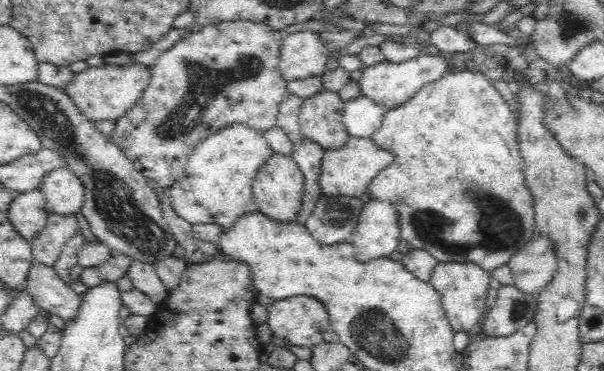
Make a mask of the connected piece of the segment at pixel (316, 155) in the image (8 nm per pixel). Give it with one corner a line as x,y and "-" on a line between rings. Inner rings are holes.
303,138
296,143
291,153
291,158
297,163
298,169
304,176
304,191
300,211
295,221
305,225
308,217
316,207
322,196
322,188
318,186
320,167
326,149
311,139

